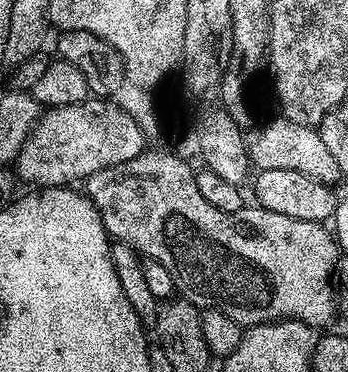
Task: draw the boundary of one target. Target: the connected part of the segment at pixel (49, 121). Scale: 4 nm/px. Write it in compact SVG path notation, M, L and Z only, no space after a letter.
M88 97L84 103L44 110L30 138L19 150L17 175L36 188L65 187L85 181L101 169L133 161L145 150L145 136L137 121L118 102Z

